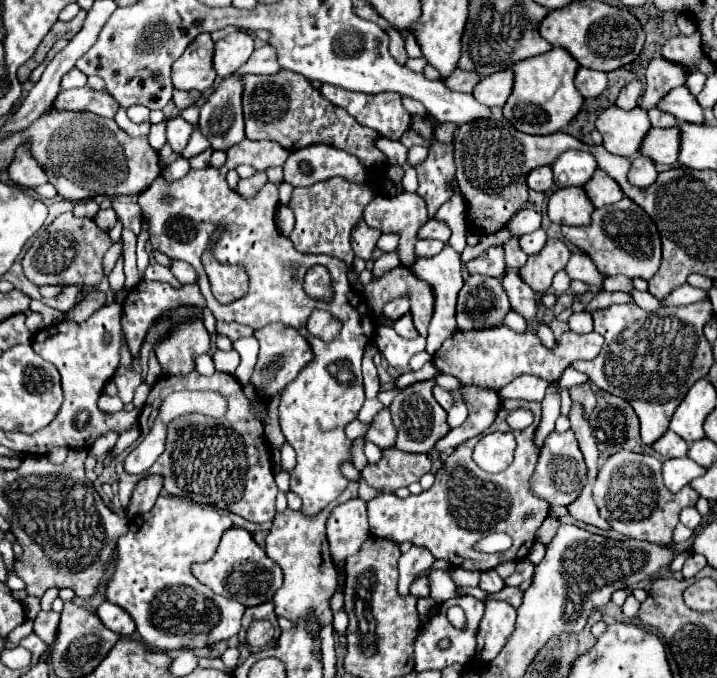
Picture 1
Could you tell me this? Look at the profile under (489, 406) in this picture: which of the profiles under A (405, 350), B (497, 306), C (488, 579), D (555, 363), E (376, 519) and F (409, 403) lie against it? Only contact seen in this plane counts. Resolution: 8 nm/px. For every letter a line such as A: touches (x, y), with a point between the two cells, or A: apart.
A: apart
B: apart
C: apart
D: touches (479, 386)
E: touches (461, 443)
F: touches (439, 439)

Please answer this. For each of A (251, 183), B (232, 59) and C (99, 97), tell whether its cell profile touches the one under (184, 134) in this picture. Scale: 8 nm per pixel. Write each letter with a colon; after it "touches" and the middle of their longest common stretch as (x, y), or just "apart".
A: apart
B: apart
C: apart

